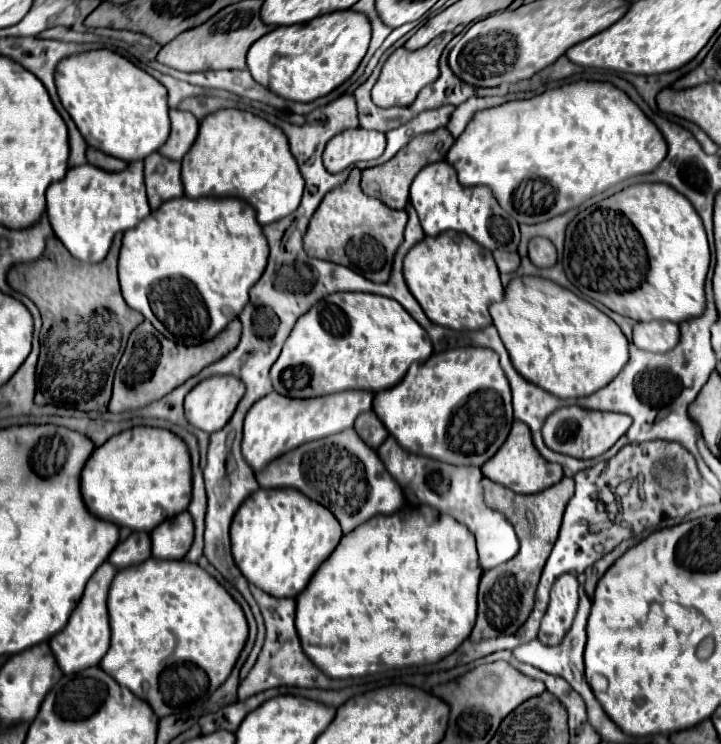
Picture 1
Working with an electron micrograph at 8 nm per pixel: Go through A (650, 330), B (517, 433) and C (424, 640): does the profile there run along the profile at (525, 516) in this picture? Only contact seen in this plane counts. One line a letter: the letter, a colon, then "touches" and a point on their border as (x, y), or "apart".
A: apart
B: touches (522, 493)
C: touches (477, 604)

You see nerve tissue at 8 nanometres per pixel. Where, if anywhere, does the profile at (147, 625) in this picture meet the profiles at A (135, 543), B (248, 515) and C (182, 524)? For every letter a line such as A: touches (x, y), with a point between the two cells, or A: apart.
A: touches (135, 564)
B: apart
C: touches (166, 559)

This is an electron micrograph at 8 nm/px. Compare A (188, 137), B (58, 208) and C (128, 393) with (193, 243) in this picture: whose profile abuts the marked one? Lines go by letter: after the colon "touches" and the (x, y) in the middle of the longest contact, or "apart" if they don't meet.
A: apart
B: touches (137, 223)
C: touches (186, 344)

